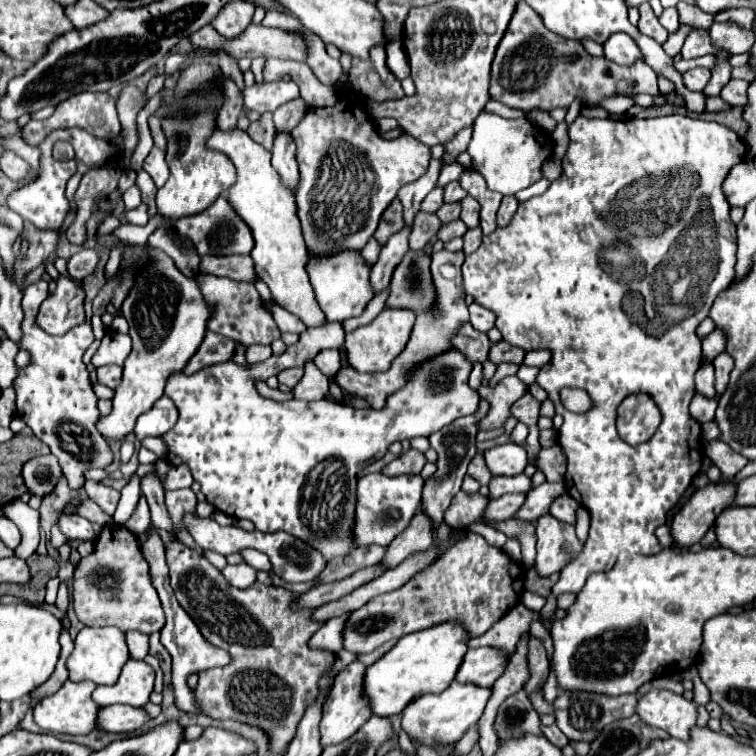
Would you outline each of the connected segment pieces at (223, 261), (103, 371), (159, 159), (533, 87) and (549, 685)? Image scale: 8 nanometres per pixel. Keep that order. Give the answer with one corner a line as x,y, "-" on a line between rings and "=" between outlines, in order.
200,256
200,272
214,274
214,276
228,276
238,282
254,282
256,272
252,268
250,256
=
102,366
96,372
98,372
98,382
108,388
116,388
122,380
122,366
=
154,146
152,152
148,154
148,158
144,160
144,170
152,176
156,188
162,188
164,182
168,180
168,176
170,176
168,164
166,164
166,160
164,160
164,152
=
520,2
508,32
498,44
492,74
490,74
490,96
506,106
520,110
552,110
558,106
570,106
576,96
582,98
584,106
592,106
600,98
610,98
614,94
658,94
654,70
640,62
630,68
608,62
606,58
592,58
576,40
568,40
548,30
540,16
526,4
=
550,664
550,674
548,674
548,680
546,680
546,684
544,684
544,698
546,698
548,702
552,702
558,694
560,694
560,690
558,690
556,674
552,672
552,664

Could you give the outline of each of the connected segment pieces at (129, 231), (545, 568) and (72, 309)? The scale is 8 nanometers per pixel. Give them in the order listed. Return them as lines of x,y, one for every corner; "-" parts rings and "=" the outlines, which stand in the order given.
156,216
156,218
150,218
150,222
146,226
118,226
112,236
116,236
118,240
126,242
126,244
132,244
132,246
144,246
148,236
160,226
160,224
168,224
170,220
164,220
162,216
=
542,516
536,522
536,572
540,576
550,576
560,572
566,562
574,560
582,552
582,542
578,540
574,526
556,520
554,516
=
60,276
56,284
56,290
42,302
36,322
50,334
66,334
70,328
86,320
84,290
64,276

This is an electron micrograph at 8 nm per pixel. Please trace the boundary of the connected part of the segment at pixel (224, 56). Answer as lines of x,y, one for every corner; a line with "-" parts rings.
219,51
219,66
225,76
228,76
239,88
245,88
243,73
240,71
237,60
224,51

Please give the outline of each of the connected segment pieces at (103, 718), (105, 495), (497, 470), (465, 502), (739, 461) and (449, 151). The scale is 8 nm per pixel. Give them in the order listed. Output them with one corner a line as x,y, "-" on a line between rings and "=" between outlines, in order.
114,704
104,706
98,712
96,726
104,732
132,732
134,728
140,728
148,720
146,712
142,708
128,708
126,704
=
88,480
86,482
86,492
88,496
100,504
100,508
106,512
106,514
114,514
116,506
118,506
118,500
120,500
120,492
114,490
114,488
109,486
104,486
104,484
98,484
98,482
92,482
=
502,444
486,450
484,460
494,476
514,476
524,472
528,464
528,454
518,444
=
460,490
453,498
451,507
444,513
444,521
456,528
468,528
474,522
484,520
484,510
486,510
488,498
482,494
468,495
=
710,440
706,444
706,456
712,460
714,466
720,468
722,478
720,482
732,478
732,474
740,472
740,468
744,468
748,464
748,458
744,458
742,454
734,452
726,442
722,440
=
466,127
460,130
452,140
444,144
444,154
442,154
442,164
454,164
456,158
466,150
466,139
472,137
473,128

